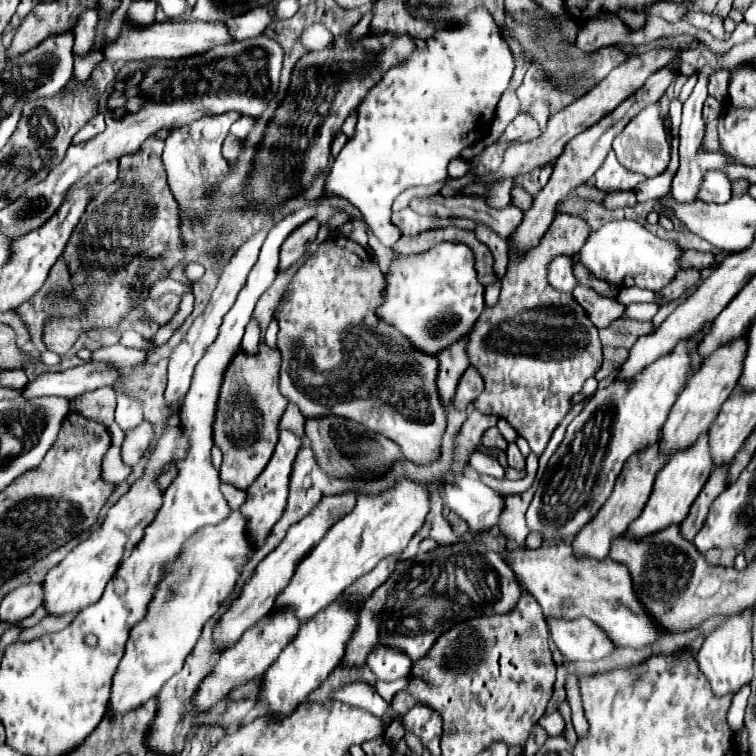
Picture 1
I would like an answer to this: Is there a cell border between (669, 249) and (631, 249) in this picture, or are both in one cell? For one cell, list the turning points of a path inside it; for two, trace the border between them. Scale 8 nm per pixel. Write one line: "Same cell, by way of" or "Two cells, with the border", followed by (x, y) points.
Same cell, by way of (652, 259)

